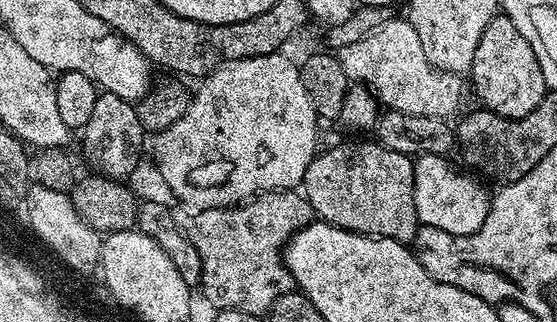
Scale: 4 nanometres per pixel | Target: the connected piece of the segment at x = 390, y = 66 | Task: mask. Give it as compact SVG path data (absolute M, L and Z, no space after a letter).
M400 17L400 19L386 20L373 35L368 35L365 39L356 39L353 43L346 44L341 51L338 51L338 58L342 69L348 74L349 80L355 81L357 84L363 84L365 87L371 89L377 100L389 111L414 113L420 117L439 117L439 119L447 120L449 118L448 115L454 114L460 107L460 98L464 95L464 87L460 84L461 76L450 71L437 71L436 68L432 66L431 61L426 57L426 53L422 49L422 41L418 41L418 33L414 33L414 29L408 24L407 18Z

